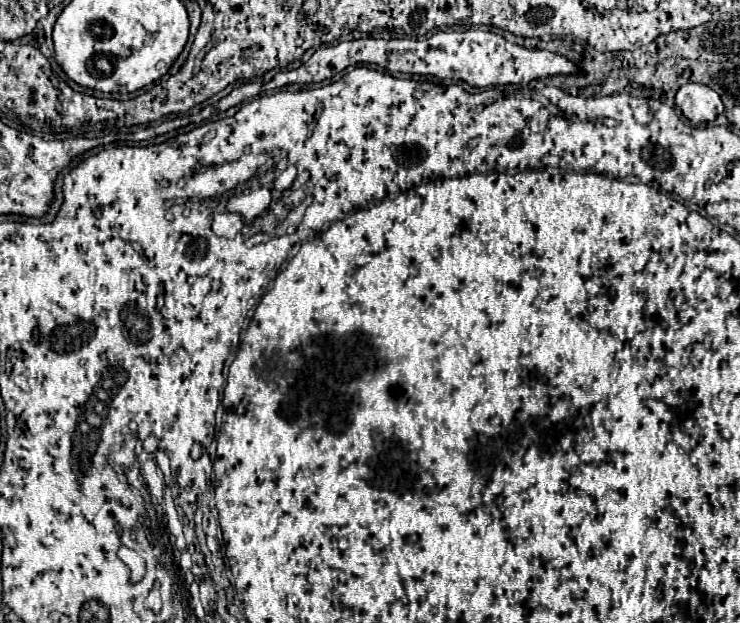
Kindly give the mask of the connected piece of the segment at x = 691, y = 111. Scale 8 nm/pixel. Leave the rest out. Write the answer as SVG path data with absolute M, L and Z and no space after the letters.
M687 83L679 87L675 105L693 125L711 123L717 119L717 115L723 113L721 97L711 87L701 83Z

